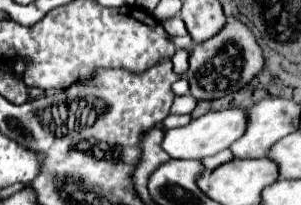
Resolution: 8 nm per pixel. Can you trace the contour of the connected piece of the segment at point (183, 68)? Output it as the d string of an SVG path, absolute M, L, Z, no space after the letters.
M176 51L176 55L172 57L172 65L174 65L176 75L184 75L188 71L188 53L186 51Z

